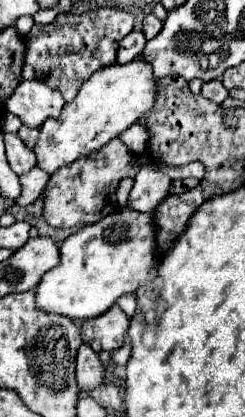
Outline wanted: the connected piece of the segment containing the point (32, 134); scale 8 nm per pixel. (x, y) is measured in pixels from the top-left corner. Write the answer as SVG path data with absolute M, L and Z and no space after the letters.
M21 125L21 129L17 131L17 135L21 137L21 141L23 141L27 147L35 147L37 137L39 137L39 129L29 129L29 127Z

